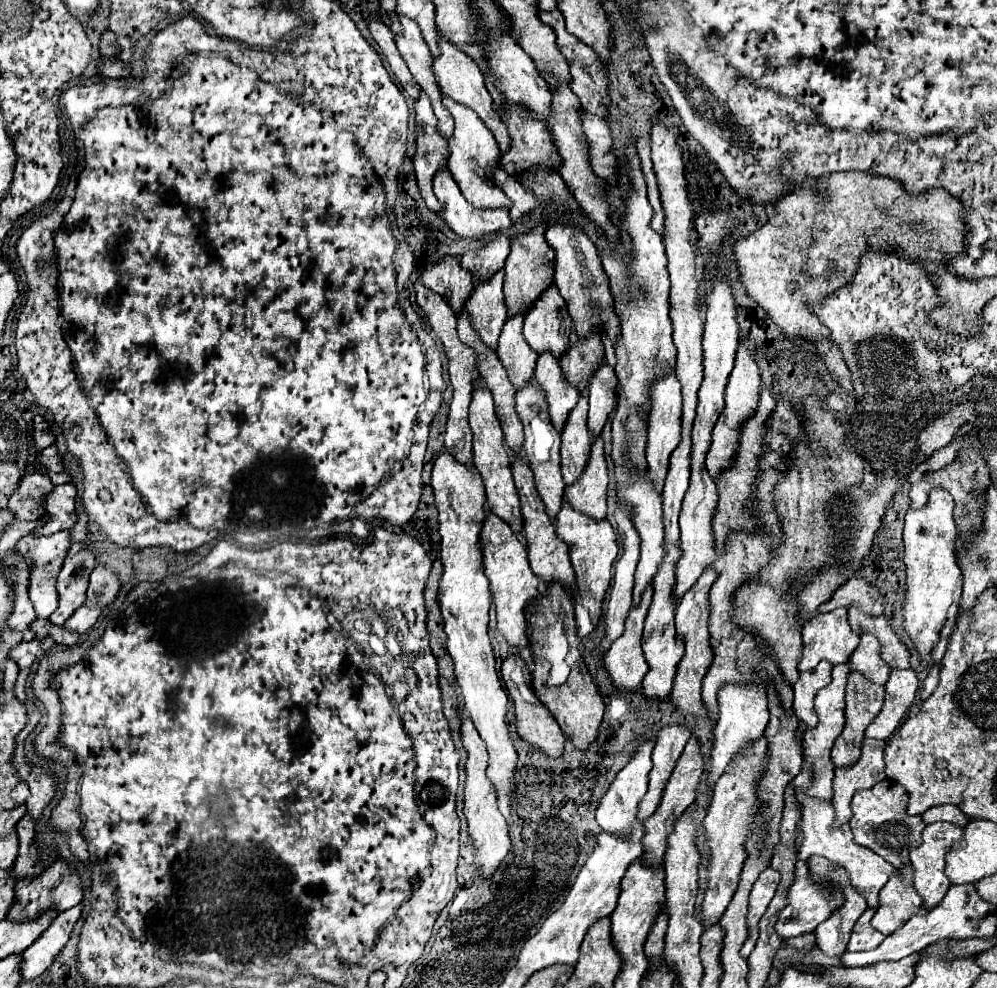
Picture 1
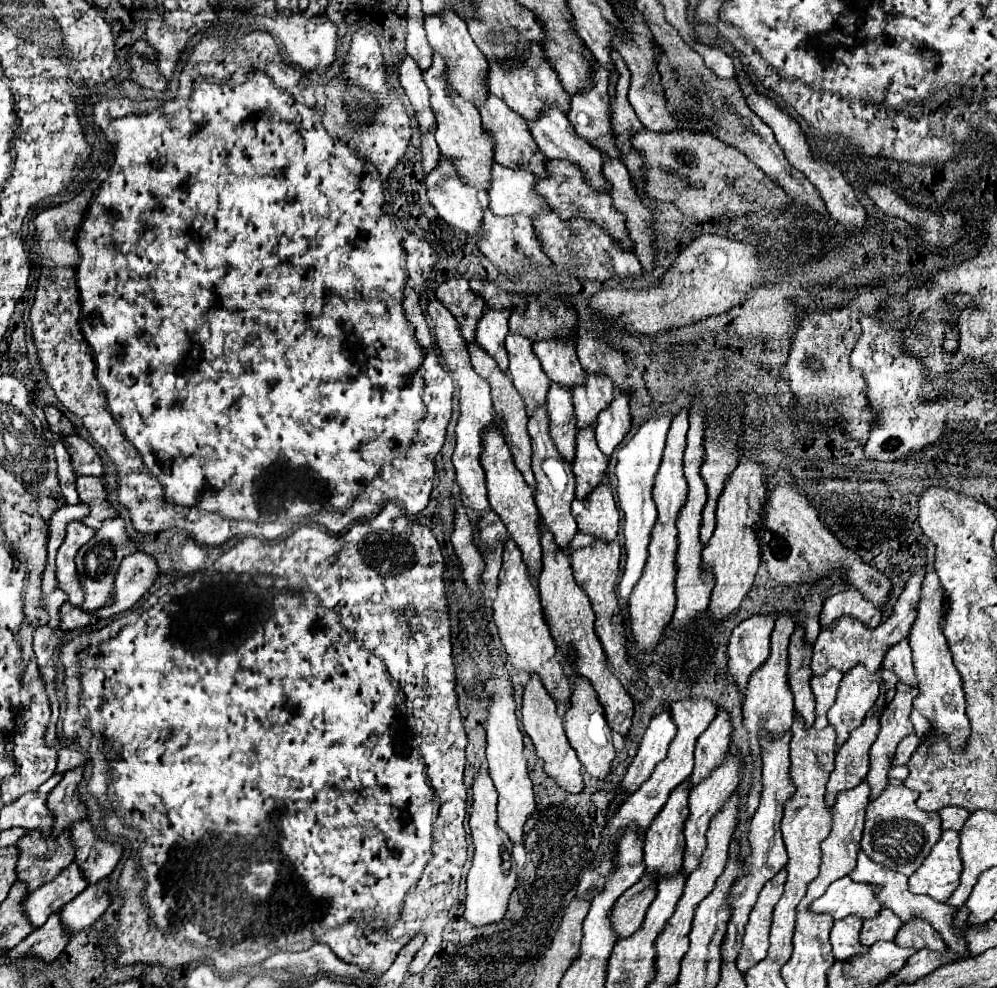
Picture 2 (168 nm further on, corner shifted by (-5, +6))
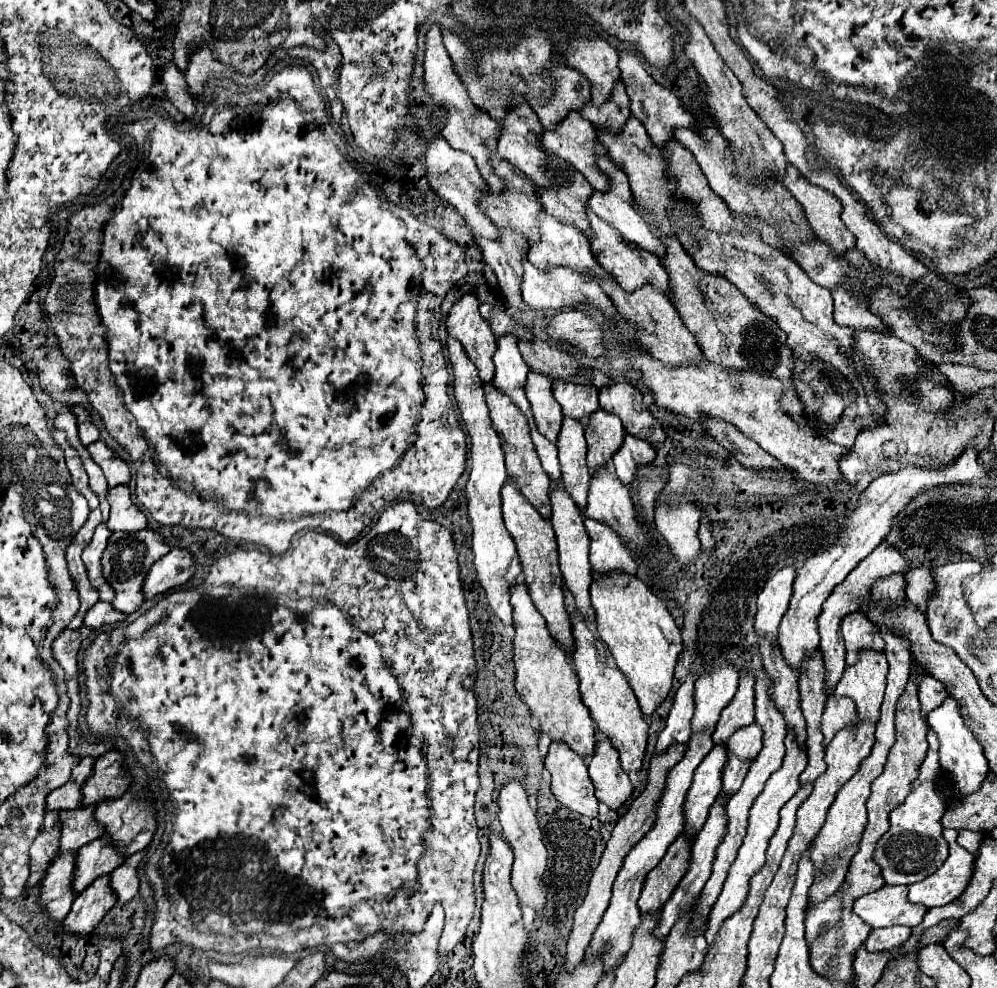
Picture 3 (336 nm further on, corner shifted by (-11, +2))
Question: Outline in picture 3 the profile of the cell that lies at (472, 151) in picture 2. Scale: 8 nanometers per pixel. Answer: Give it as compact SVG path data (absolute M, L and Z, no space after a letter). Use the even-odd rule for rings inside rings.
M500 154L492 156L492 166L494 166L496 174L508 182L508 190L502 194L486 192L480 200L480 208L492 218L492 222L498 228L518 232L528 244L534 244L536 240L540 240L540 228L538 228L538 214L542 212L542 204L538 200L540 188L536 184L532 184L528 178L520 176L520 172L516 172L516 168L512 168L512 164L508 164L504 158L500 158Z

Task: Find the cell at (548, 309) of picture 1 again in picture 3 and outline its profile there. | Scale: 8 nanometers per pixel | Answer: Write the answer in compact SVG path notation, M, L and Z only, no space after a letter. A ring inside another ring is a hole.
M554 382L554 398L562 406L562 414L586 422L598 406L598 390L592 386L578 386L568 382Z

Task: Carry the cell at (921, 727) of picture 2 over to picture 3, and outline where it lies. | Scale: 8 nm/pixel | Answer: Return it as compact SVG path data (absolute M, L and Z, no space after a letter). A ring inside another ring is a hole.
M931 728L926 736L929 748L926 758L920 766L920 781L926 784L928 782L928 792L924 786L918 786L916 790L910 792L908 800L904 804L900 804L900 808L892 810L890 816L890 830L882 836L874 860L880 864L882 868L882 876L886 880L886 884L912 884L918 880L924 880L926 876L930 876L932 872L936 872L944 860L948 858L948 842L942 836L942 816L946 810L946 802L944 796L940 796L938 784L935 780L941 774L939 764L939 742L936 733Z

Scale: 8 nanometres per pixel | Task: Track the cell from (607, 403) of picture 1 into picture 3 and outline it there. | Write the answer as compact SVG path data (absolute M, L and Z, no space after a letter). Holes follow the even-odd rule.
M626 434L622 448L612 458L612 464L616 468L616 474L618 474L620 482L626 488L630 488L634 478L636 478L636 468L652 464L654 458L656 458L656 450L648 442L636 440L636 438Z

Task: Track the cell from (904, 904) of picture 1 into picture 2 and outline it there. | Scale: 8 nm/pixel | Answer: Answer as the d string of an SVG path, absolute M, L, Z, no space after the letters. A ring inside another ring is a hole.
M912 918L908 922L902 922L896 934L896 944L902 946L914 946L914 948L932 948L932 950L946 950L946 942L938 936L938 932L932 928L928 920Z

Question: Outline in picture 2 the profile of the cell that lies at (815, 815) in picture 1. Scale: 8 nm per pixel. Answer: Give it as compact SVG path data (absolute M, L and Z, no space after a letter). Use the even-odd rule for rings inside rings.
M858 848L858 856L856 856L856 868L854 872L850 872L850 878L856 882L864 882L864 884L874 884L878 888L878 902L884 908L890 908L900 920L910 920L912 916L920 916L924 920L930 920L930 924L934 924L934 928L940 932L940 936L946 940L946 944L950 948L956 948L956 952L966 952L962 948L962 938L958 936L958 932L954 932L954 928L950 928L950 916L954 914L954 908L948 904L940 904L936 900L932 900L930 896L922 896L922 894L912 894L908 888L908 878L904 874L900 874L898 870L886 868L884 864L874 862L870 856L866 856L862 852L862 848Z

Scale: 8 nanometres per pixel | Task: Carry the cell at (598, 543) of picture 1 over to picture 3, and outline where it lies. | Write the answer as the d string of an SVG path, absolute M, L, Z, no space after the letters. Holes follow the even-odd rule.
M624 572L596 576L590 586L590 596L596 610L596 632L600 640L634 690L642 714L652 716L672 690L676 658L682 652L682 638L666 604L652 594L644 580L626 576Z

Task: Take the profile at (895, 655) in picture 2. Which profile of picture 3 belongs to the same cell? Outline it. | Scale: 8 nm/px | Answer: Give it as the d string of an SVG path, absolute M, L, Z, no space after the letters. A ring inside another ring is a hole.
M930 674L922 676L920 678L920 704L922 704L924 722L926 722L926 714L932 712L936 706L942 706L944 700L946 700L944 684L940 684L940 680L936 680Z

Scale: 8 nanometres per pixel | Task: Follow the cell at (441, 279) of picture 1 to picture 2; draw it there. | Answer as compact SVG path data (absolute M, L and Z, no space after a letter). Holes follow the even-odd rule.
M456 274L442 282L436 288L436 298L454 314L454 318L460 324L462 338L466 342L474 340L474 324L478 322L478 316L484 312L484 300L480 294L472 292L468 286L468 280L462 274Z

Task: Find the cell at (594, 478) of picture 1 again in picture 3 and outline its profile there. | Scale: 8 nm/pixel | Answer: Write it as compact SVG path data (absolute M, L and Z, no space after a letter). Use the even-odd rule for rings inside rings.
M586 518L584 526L590 536L590 564L596 574L610 574L610 572L624 572L636 576L638 564L626 550L624 542L608 528L596 520Z

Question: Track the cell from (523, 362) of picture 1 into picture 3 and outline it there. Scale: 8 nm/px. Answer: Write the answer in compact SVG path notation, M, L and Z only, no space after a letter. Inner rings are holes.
M530 372L526 382L526 396L530 400L538 432L550 442L556 442L562 428L562 412L560 404L552 396L552 382L546 376Z

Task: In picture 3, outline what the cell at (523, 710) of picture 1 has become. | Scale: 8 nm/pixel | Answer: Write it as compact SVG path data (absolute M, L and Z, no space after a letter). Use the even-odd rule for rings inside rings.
M552 742L546 756L546 770L552 776L552 792L560 804L588 818L598 816L598 800L594 796L592 780L584 760L576 752L566 744Z

